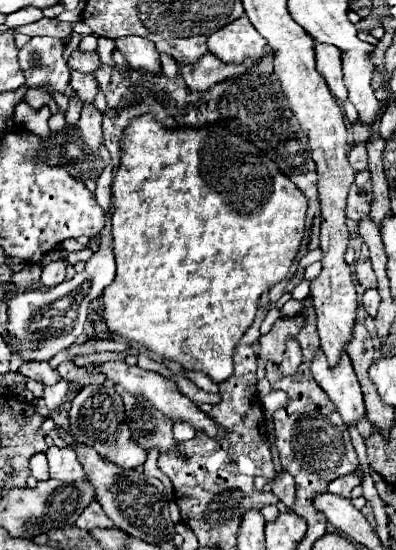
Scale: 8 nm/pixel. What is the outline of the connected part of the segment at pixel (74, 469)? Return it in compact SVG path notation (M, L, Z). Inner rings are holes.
M49 448L47 450L47 460L49 460L49 470L51 478L63 480L63 482L75 482L85 476L83 466L77 460L77 454L73 448Z

